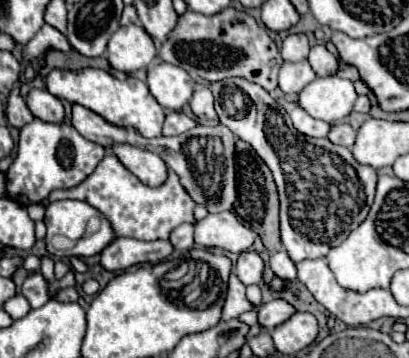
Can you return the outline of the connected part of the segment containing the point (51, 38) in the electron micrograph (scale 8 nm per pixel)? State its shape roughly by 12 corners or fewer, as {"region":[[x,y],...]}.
{"region":[[44,26],[24,46],[22,56],[34,62],[46,48],[68,52],[70,42],[60,30]]}

